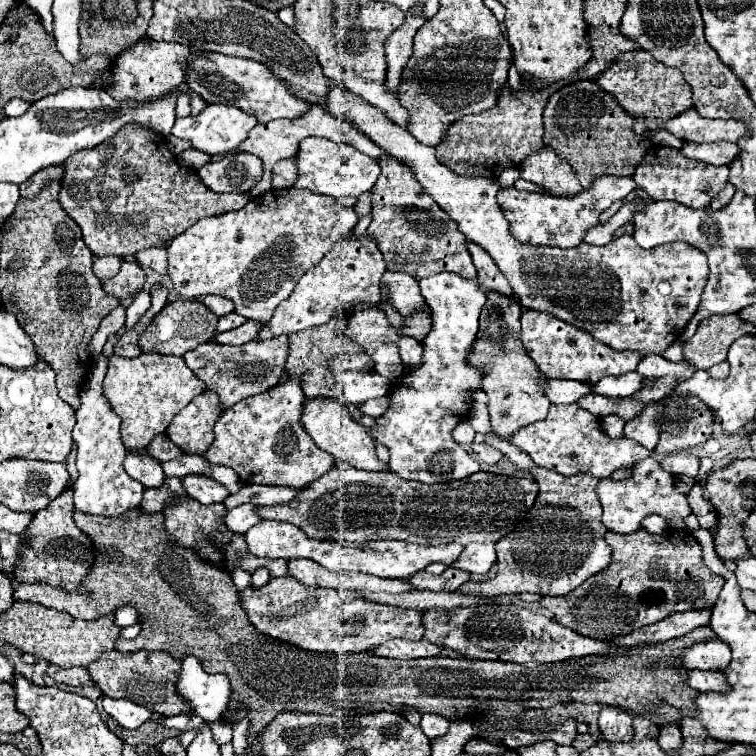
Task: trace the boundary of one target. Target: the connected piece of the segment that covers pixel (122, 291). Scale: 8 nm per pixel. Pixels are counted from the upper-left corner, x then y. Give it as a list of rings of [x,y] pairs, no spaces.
[[[125,262],[121,264],[119,276],[115,280],[109,280],[109,284],[103,284],[103,286],[105,286],[105,292],[111,292],[119,300],[125,300],[125,298],[131,298],[131,294],[143,290],[143,284],[145,284],[143,268],[135,262]]]

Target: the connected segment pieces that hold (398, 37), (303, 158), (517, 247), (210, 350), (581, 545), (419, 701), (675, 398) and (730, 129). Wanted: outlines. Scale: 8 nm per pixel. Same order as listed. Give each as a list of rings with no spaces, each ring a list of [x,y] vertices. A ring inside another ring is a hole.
[[[405,12],[405,22],[387,38],[385,42],[385,56],[387,56],[387,88],[393,96],[399,96],[399,82],[401,72],[411,56],[411,42],[415,32],[425,24],[425,16],[419,12]]]
[[[305,138],[299,144],[295,162],[297,162],[295,188],[309,190],[313,194],[335,196],[337,200],[347,196],[359,198],[363,192],[373,188],[379,178],[379,164],[375,160],[369,160],[369,156],[357,152],[355,148],[349,148],[345,144],[333,144],[333,140],[325,138]]]
[[[331,82],[327,106],[333,116],[355,122],[379,148],[413,170],[425,192],[457,222],[459,230],[491,254],[525,308],[551,312],[609,344],[613,350],[637,350],[643,354],[661,354],[669,348],[697,310],[709,276],[705,254],[697,252],[697,248],[665,244],[643,250],[629,234],[605,246],[579,244],[565,250],[523,244],[509,232],[509,222],[497,202],[499,184],[495,178],[465,178],[453,174],[435,158],[433,146],[417,142],[405,128],[393,124],[383,110],[367,104],[343,84]]]
[[[275,336],[269,340],[251,340],[243,346],[221,346],[213,342],[205,342],[195,350],[185,352],[185,362],[193,370],[197,378],[201,378],[209,390],[219,394],[223,408],[229,408],[249,396],[261,394],[281,380],[285,370],[285,362],[289,356],[289,340],[287,336]]]
[[[485,438],[485,442],[491,444],[491,446],[495,446],[497,450],[501,450],[519,468],[527,468],[533,474],[535,482],[539,484],[539,494],[535,498],[533,508],[525,516],[525,520],[513,532],[509,532],[505,538],[501,538],[495,544],[498,565],[497,578],[481,582],[481,584],[471,584],[470,581],[465,582],[457,592],[487,596],[487,598],[507,596],[507,594],[521,594],[521,592],[535,592],[535,594],[543,594],[543,596],[567,596],[571,590],[575,590],[577,586],[581,586],[587,578],[603,572],[611,564],[611,548],[605,542],[607,528],[601,522],[601,504],[599,504],[597,492],[595,492],[599,480],[593,478],[593,476],[589,476],[589,474],[561,476],[561,474],[557,474],[553,470],[537,468],[529,460],[529,456],[525,456],[525,452],[513,448],[505,440]]]
[[[139,508],[129,510],[121,516],[89,516],[79,510],[73,510],[73,520],[81,532],[85,532],[95,546],[95,562],[89,570],[89,576],[83,578],[83,586],[87,594],[79,590],[67,592],[61,587],[52,587],[46,583],[20,583],[14,590],[15,601],[39,603],[55,610],[65,610],[75,618],[93,620],[103,614],[113,614],[121,604],[133,604],[139,612],[139,624],[143,626],[141,634],[135,640],[119,638],[115,650],[119,652],[137,652],[137,650],[161,650],[171,654],[175,660],[183,660],[185,656],[195,656],[203,670],[209,674],[225,674],[231,682],[231,700],[227,712],[223,712],[223,720],[229,724],[237,724],[243,718],[249,720],[249,738],[257,738],[269,722],[275,720],[281,712],[309,712],[309,714],[337,714],[355,716],[365,712],[397,712],[403,714],[403,708],[411,706],[421,714],[439,714],[447,720],[465,718],[483,708],[485,700],[517,700],[525,708],[549,708],[555,704],[567,702],[583,702],[583,704],[605,704],[619,706],[623,710],[635,710],[651,720],[651,712],[655,704],[667,700],[677,706],[683,718],[693,716],[693,700],[697,696],[685,684],[687,670],[673,664],[671,654],[683,652],[691,644],[707,638],[715,638],[711,628],[697,628],[683,638],[669,640],[663,644],[637,646],[631,656],[585,656],[581,660],[567,660],[565,664],[543,664],[541,668],[525,668],[523,664],[501,664],[501,662],[481,662],[467,660],[463,656],[447,658],[421,658],[421,660],[387,660],[379,656],[361,654],[319,654],[305,652],[301,648],[293,648],[291,644],[281,644],[281,640],[273,640],[269,636],[257,634],[257,630],[249,624],[245,610],[237,604],[237,588],[233,588],[231,576],[201,560],[193,550],[173,544],[165,534],[165,516],[163,514],[143,514]]]
[[[669,394],[661,402],[663,402],[663,410],[659,412],[659,424],[665,428],[661,430],[655,452],[669,454],[669,452],[679,452],[679,450],[689,450],[711,438],[715,416],[711,414],[711,410],[705,406],[705,402],[699,396]]]
[[[695,108],[677,114],[675,118],[667,120],[661,128],[681,138],[683,142],[693,144],[719,142],[719,140],[737,142],[741,136],[745,136],[745,124],[737,120],[707,120],[699,116]]]

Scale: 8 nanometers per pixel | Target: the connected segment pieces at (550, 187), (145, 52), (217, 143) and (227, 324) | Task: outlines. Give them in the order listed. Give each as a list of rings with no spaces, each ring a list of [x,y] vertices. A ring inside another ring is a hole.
[[[547,146],[535,152],[535,156],[531,156],[529,160],[525,160],[519,170],[525,180],[537,182],[549,194],[573,196],[581,192],[575,172],[571,172],[569,164],[565,164],[565,160],[555,156],[555,152]]]
[[[143,40],[127,54],[121,54],[113,62],[113,74],[117,76],[117,84],[113,84],[111,96],[117,100],[135,100],[137,104],[157,100],[169,92],[175,92],[181,86],[181,68],[177,68],[177,60],[189,52],[187,46],[175,44],[175,42],[155,42],[155,40]]]
[[[209,104],[201,114],[197,116],[187,116],[187,118],[177,118],[173,124],[171,134],[177,138],[185,138],[193,144],[195,150],[207,152],[209,156],[217,156],[223,152],[231,152],[233,148],[237,148],[237,144],[241,144],[241,140],[245,140],[245,136],[249,134],[249,130],[257,124],[257,118],[243,112],[241,108],[235,106],[225,106],[225,104]]]
[[[235,312],[229,314],[229,316],[223,316],[219,318],[219,326],[217,326],[217,332],[227,332],[227,330],[233,330],[237,326],[245,324],[245,318],[243,316],[237,316]]]

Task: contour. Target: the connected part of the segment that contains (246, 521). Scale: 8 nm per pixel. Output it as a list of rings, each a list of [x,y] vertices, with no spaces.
[[[243,504],[239,508],[233,508],[227,512],[225,516],[225,526],[227,530],[235,532],[235,534],[245,534],[253,524],[257,524],[261,518],[257,518],[257,514],[253,512],[253,504]]]

